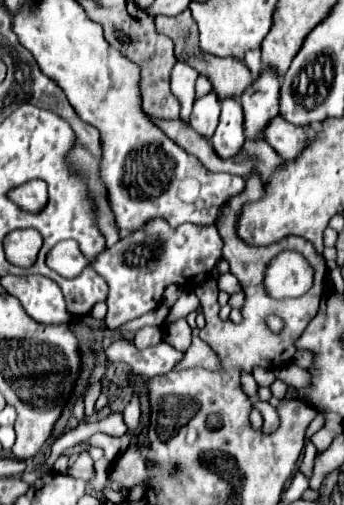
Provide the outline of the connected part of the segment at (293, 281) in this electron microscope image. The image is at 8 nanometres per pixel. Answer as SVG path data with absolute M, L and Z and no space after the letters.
M295 251L279 253L267 267L265 287L275 299L299 297L313 285L313 269Z

